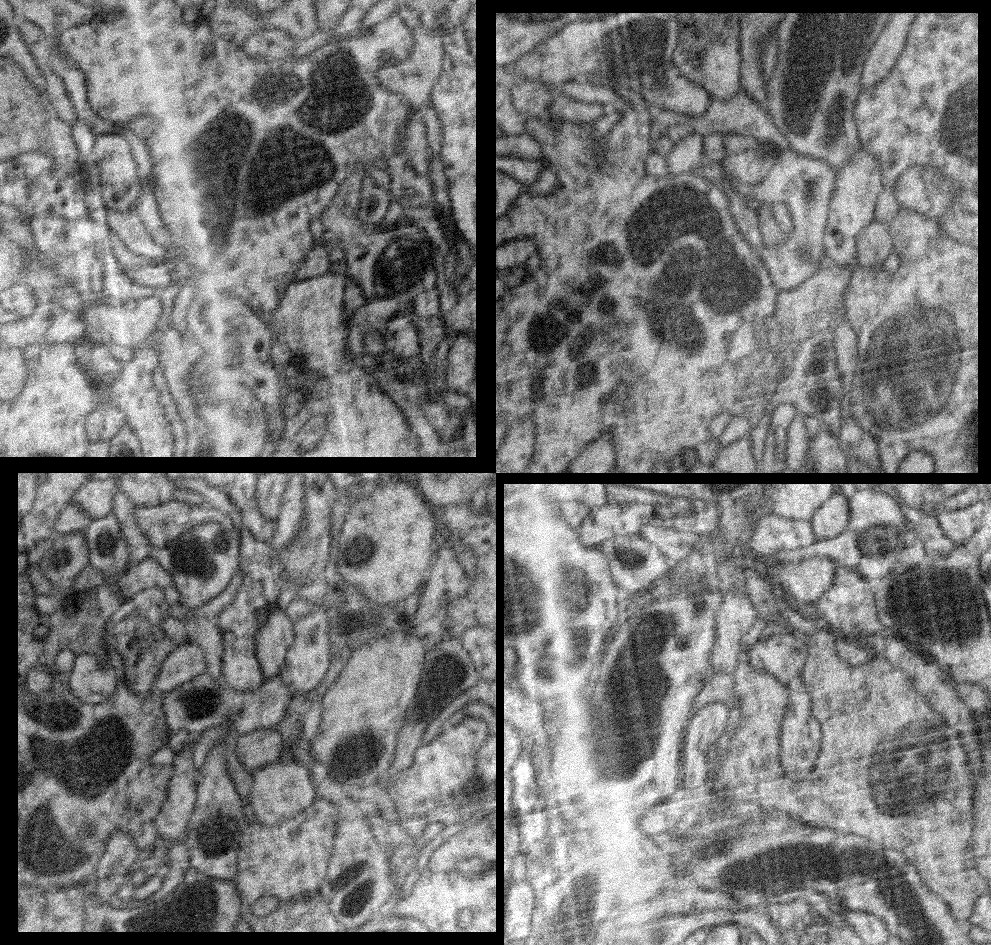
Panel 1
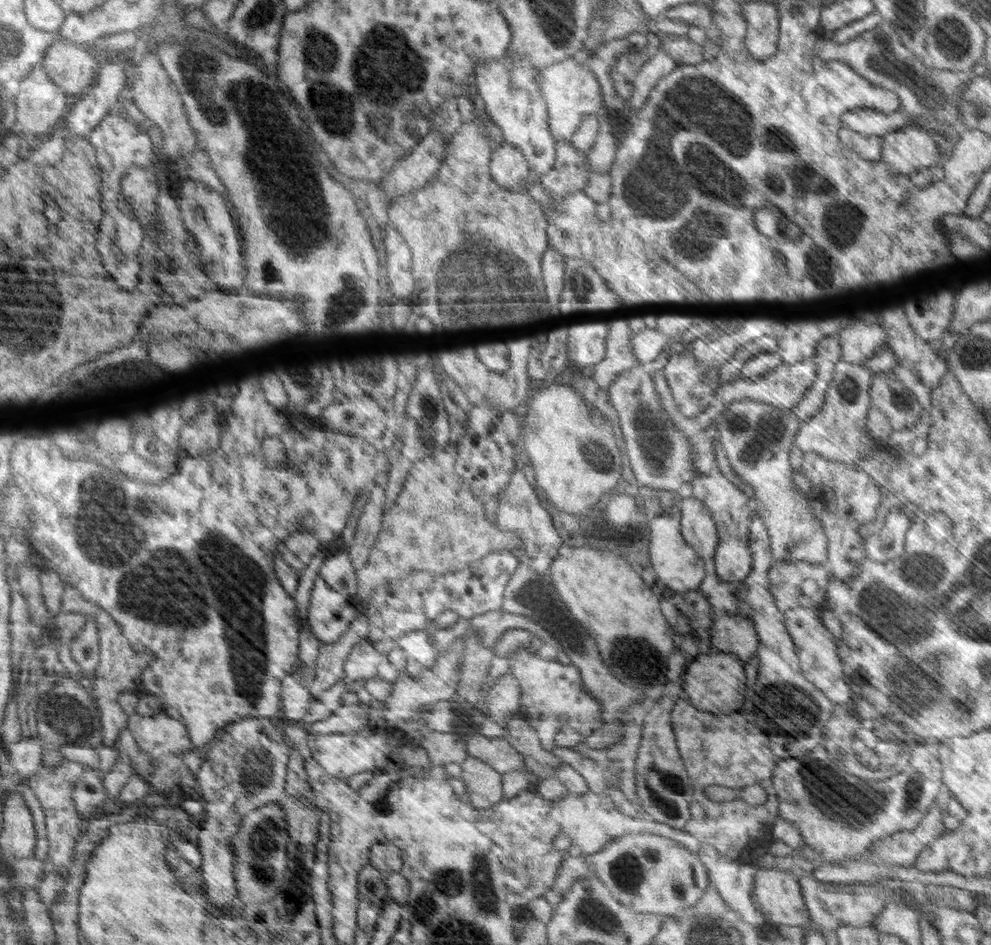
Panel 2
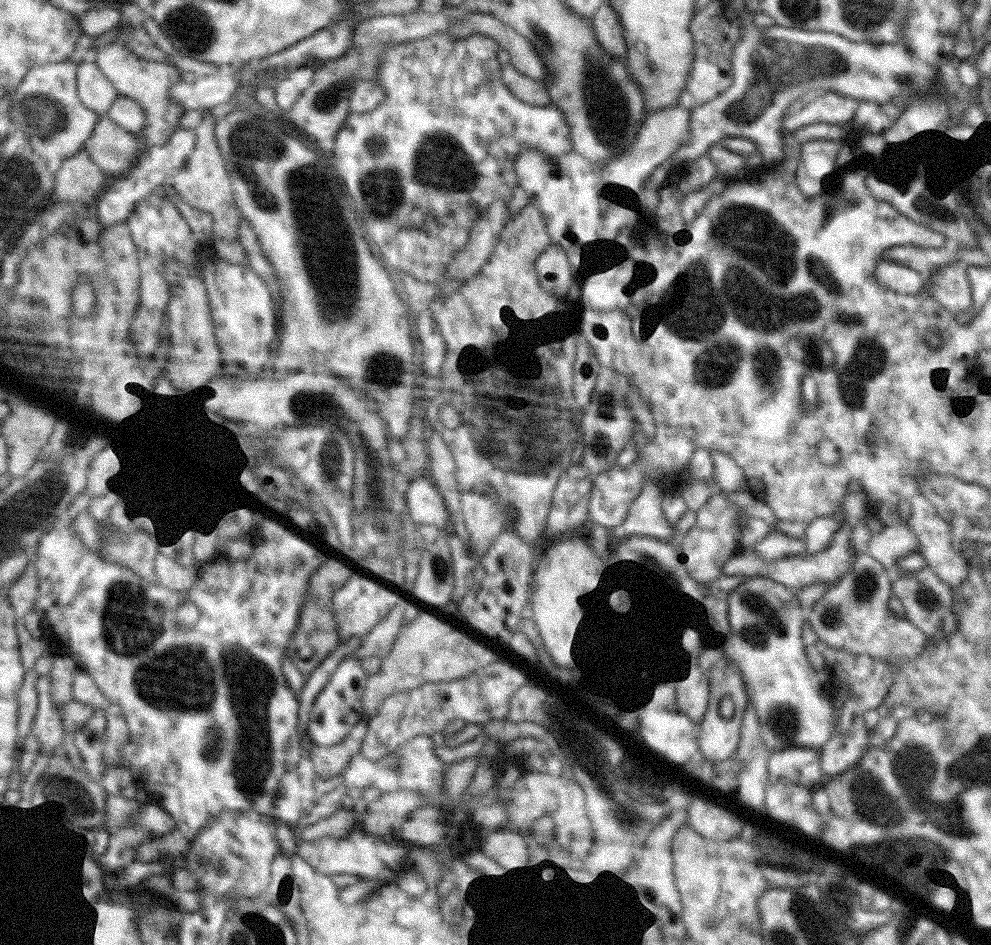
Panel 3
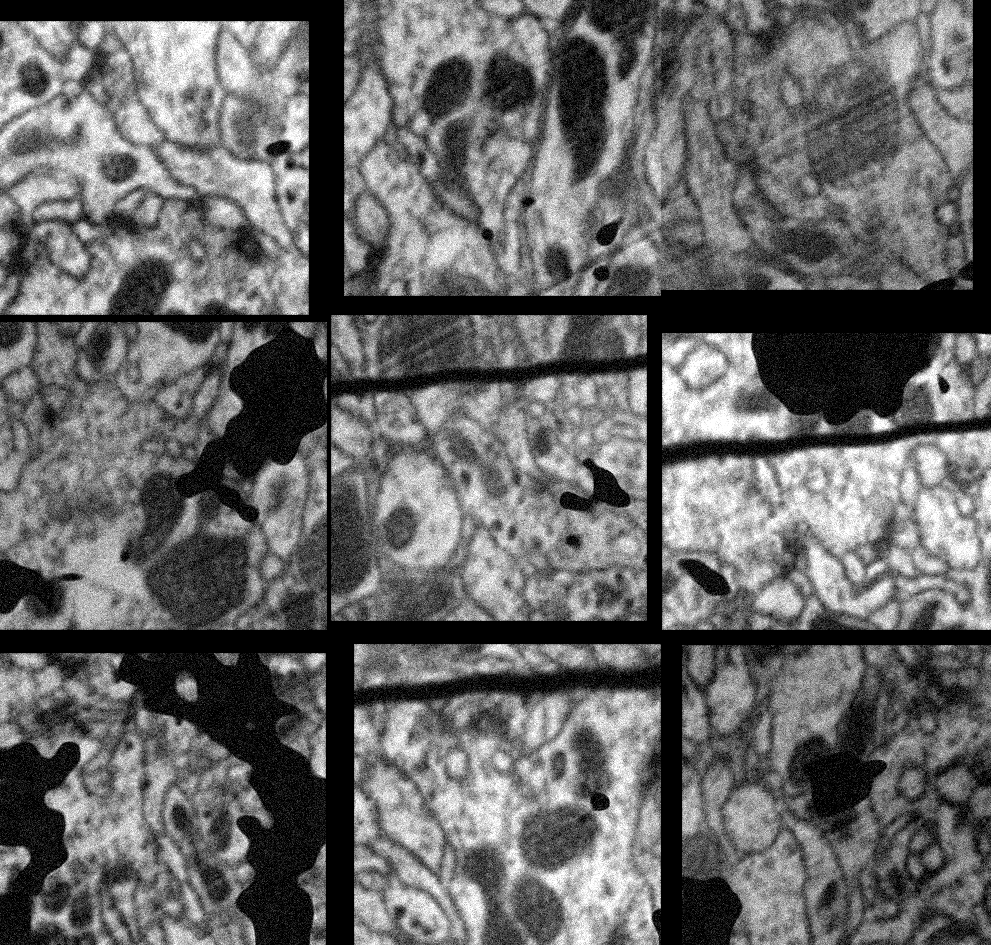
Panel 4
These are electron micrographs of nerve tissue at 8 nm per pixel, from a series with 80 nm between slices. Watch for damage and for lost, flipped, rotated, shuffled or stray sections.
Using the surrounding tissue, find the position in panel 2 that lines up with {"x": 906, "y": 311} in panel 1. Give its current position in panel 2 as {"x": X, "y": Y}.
{"x": 485, "y": 248}

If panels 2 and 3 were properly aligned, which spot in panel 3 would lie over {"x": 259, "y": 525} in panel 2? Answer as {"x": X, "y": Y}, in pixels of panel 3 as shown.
{"x": 277, "y": 630}

